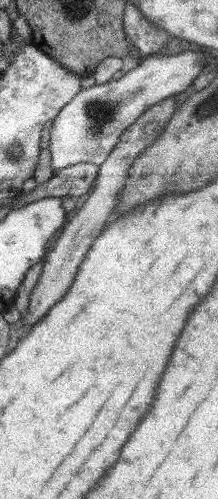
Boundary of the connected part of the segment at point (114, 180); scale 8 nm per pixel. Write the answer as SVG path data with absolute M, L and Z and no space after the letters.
M170 97L165 98L146 109L144 114L140 115L122 133L122 136L119 136L118 143L108 153L108 158L99 166L99 174L96 175L94 190L90 192L82 207L71 214L71 220L65 222L45 254L45 258L42 260L44 262L42 274L38 283L34 286L34 290L30 293L28 310L25 312L24 321L22 322L24 326L34 326L68 292L74 278L76 278L80 264L82 264L86 253L90 250L92 242L96 241L96 238L110 221L112 211L120 200L118 193L122 191L126 183L130 165L134 165L134 161L140 157L142 150L152 144L152 141L158 139L158 135L166 129L168 121L172 119L174 113L176 113L176 100Z

